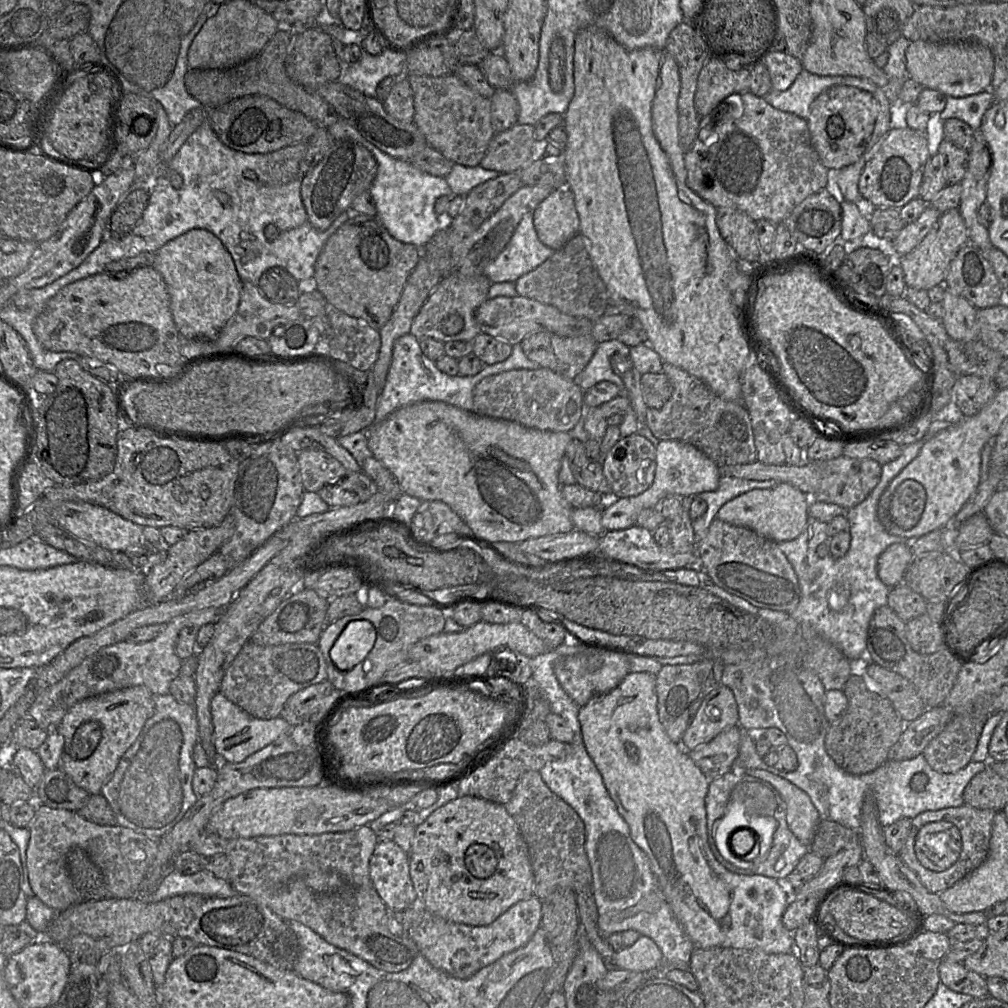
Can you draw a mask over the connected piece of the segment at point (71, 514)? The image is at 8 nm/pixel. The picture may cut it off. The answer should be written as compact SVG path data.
M63 502L53 509L52 517L61 528L73 536L90 541L112 552L122 552L144 539L144 527L126 520L102 506L86 502Z

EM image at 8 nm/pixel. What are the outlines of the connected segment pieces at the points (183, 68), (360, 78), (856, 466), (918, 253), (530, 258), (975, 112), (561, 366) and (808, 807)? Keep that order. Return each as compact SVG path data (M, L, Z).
M203 9L192 30L183 36L181 40L177 67L172 78L164 87L151 92L150 100L156 100L162 105L173 126L181 123L189 112L203 107L198 100L188 93L185 87L184 78L190 69L187 58L189 48L196 35L209 18L210 17L207 18L206 9Z
M385 48L378 55L364 53L354 63L344 65L337 80L365 96L376 97L379 83L386 77L401 78L407 74L406 55Z
M839 456L830 460L811 461L819 466L821 482L814 495L810 495L811 501L820 501L839 505L845 509L851 509L864 501L879 483L882 473L882 465L871 459L850 458Z
M958 208L943 212L923 241L913 251L902 256L900 265L907 287L929 290L934 286L943 285L951 261L957 252L969 242L968 230Z
M532 215L528 231L513 233L506 248L485 268L484 275L492 283L515 282L544 263L554 252L539 240Z
M990 89L965 97L947 97L945 109L940 113L943 120L956 118L972 129L979 129L985 112L993 104L994 95Z
M547 331L530 334L520 343L530 360L571 380L588 364L597 345L590 335L561 337Z
M749 769L746 774L770 783L785 803L788 827L810 848L821 818L810 797L793 783L765 770Z

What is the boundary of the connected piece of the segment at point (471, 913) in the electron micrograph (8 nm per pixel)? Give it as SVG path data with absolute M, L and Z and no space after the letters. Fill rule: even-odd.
M459 796L415 827L409 873L416 901L433 915L470 926L486 926L519 901L534 895L527 844L502 804Z

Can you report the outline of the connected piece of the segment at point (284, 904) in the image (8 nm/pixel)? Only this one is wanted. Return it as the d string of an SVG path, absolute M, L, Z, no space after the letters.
M368 825L345 832L283 834L228 841L224 854L231 864L230 884L239 894L254 898L286 921L296 921L311 928L329 944L386 972L399 972L408 968L420 954L417 945L409 937L395 936L386 926L386 906L369 874L369 861L378 839Z

